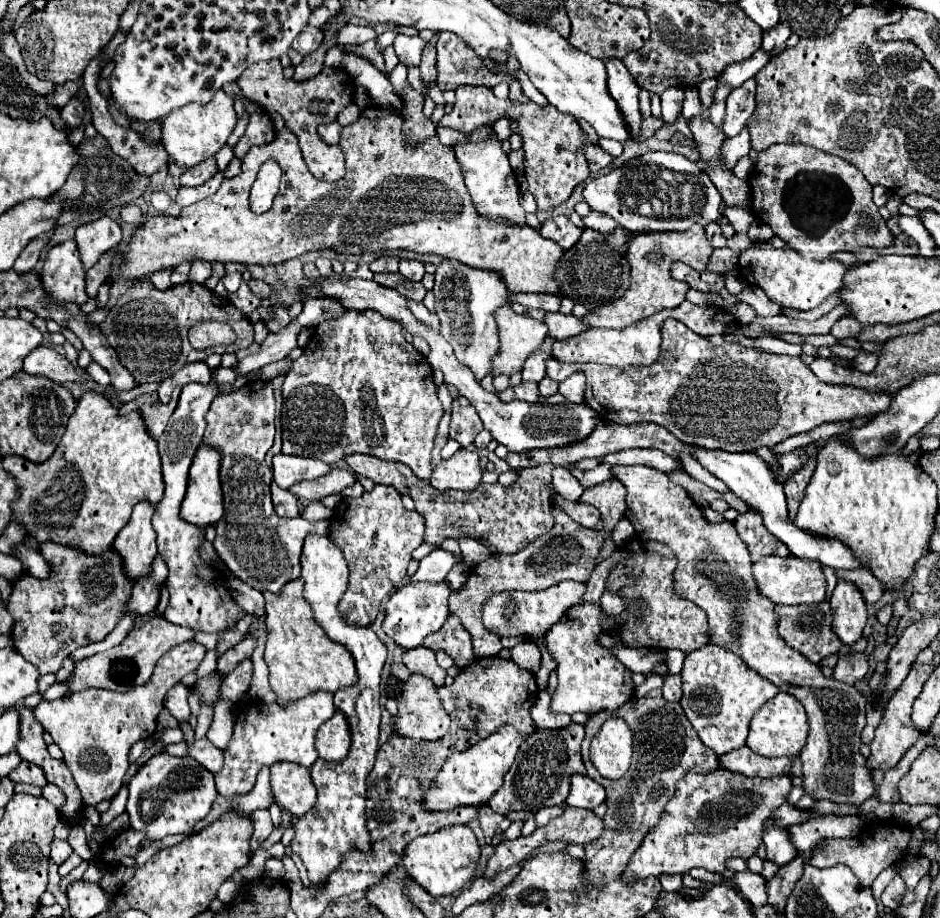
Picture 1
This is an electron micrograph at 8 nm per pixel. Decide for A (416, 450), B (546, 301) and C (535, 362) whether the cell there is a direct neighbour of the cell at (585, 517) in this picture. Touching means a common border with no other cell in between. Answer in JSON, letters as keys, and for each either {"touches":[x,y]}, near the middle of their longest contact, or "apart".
{"A":"apart","B":"apart","C":"apart"}

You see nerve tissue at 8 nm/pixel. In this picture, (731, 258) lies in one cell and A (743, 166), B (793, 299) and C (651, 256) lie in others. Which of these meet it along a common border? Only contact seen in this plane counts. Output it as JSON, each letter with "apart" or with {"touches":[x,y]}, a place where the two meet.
{"A":"apart","B":{"touches":[737,263]},"C":{"touches":[710,258]}}

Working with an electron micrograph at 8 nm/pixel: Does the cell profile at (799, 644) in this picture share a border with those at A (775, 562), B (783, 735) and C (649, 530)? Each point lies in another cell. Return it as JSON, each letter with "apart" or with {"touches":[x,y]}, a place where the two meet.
{"A":{"touches":[801,603]},"B":"apart","C":{"touches":[787,643]}}

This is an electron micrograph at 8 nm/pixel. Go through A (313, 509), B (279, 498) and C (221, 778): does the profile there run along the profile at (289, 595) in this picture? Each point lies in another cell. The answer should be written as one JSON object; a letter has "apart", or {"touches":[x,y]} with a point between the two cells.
{"A":"apart","B":"apart","C":{"touches":[304,697]}}

